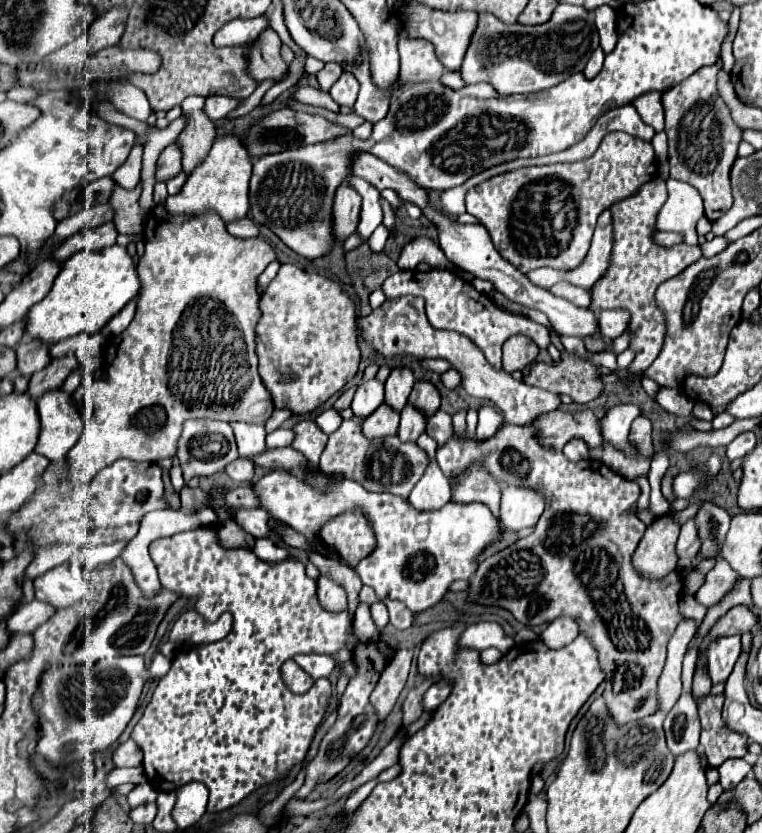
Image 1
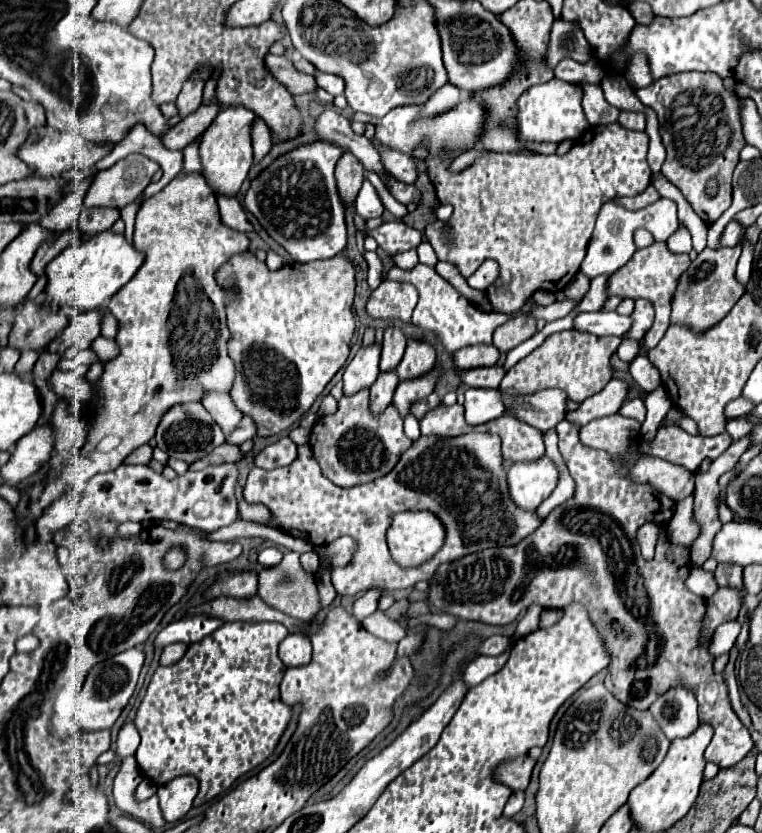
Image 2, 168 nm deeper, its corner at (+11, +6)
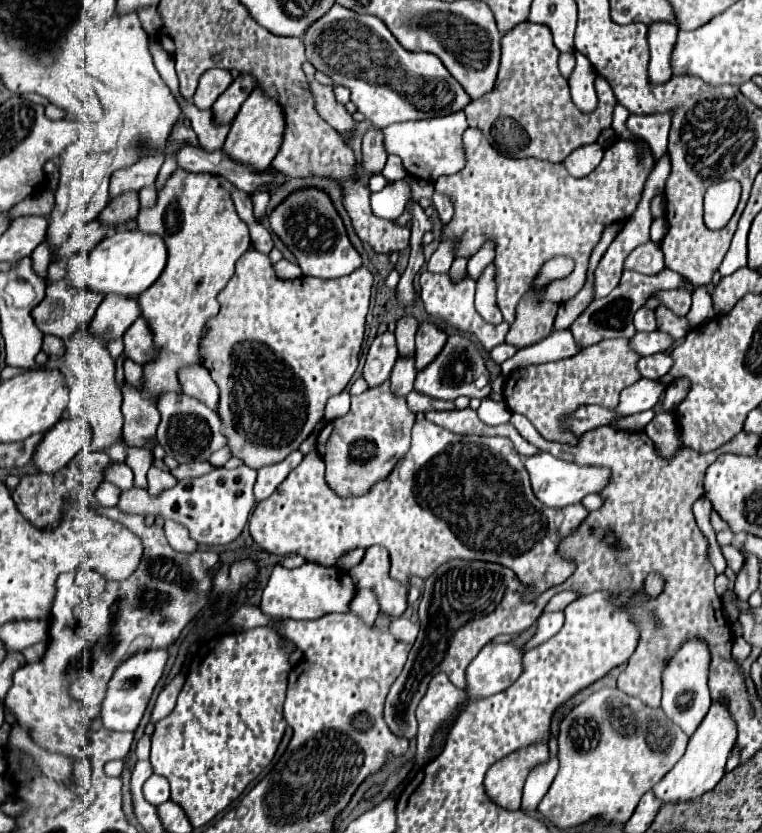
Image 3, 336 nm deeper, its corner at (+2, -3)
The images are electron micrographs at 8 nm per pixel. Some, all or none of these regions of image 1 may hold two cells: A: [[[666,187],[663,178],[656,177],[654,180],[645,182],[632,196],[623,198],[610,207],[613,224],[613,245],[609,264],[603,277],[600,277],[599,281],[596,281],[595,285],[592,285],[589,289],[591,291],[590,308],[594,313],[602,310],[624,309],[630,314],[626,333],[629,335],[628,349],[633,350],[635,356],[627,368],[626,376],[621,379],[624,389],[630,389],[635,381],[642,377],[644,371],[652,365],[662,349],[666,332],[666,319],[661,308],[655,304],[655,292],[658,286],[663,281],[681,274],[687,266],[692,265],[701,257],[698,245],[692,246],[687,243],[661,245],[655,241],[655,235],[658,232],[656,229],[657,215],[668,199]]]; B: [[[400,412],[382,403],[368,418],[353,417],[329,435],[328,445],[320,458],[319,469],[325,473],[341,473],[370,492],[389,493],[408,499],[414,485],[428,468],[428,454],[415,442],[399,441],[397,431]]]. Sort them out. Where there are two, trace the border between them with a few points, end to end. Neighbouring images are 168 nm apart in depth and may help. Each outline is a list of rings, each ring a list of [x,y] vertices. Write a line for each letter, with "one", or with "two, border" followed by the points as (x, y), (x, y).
A: one
B: two, border (361, 419), (359, 428), (370, 439), (387, 437), (392, 434), (396, 435)

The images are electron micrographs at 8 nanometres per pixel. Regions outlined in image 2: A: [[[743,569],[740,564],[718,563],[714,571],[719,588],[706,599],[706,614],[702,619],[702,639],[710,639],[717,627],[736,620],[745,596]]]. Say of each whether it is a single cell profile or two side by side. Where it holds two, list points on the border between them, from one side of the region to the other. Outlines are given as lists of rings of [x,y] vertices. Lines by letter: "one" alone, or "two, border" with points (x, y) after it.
A: two, border (719, 587), (732, 586), (739, 592), (741, 598)

